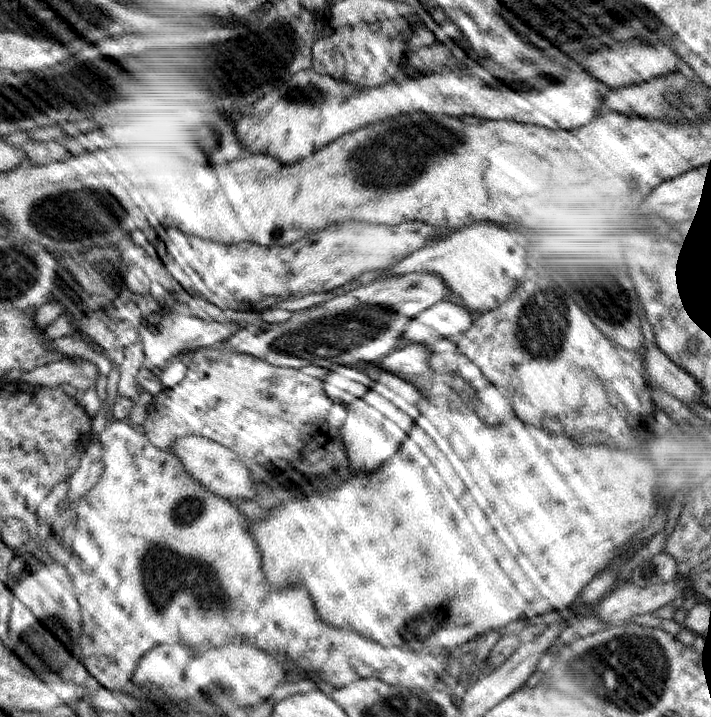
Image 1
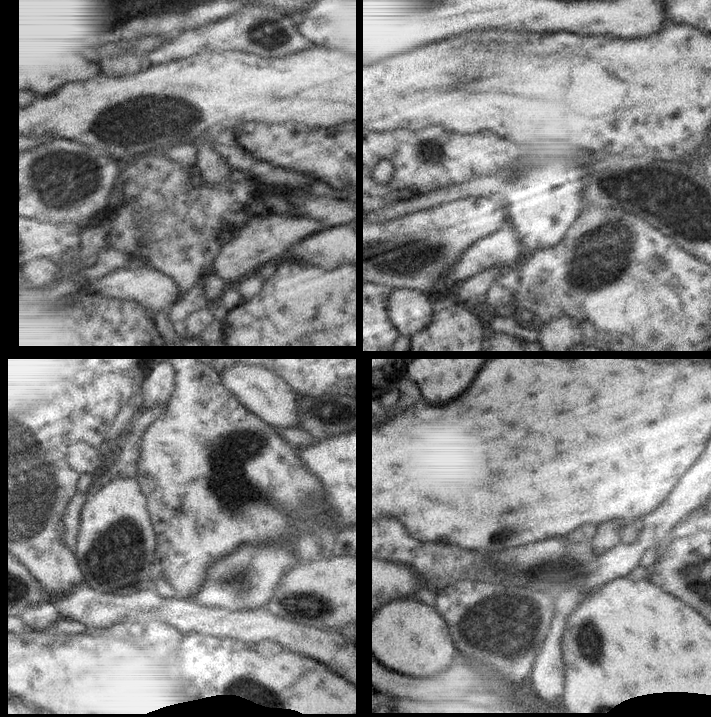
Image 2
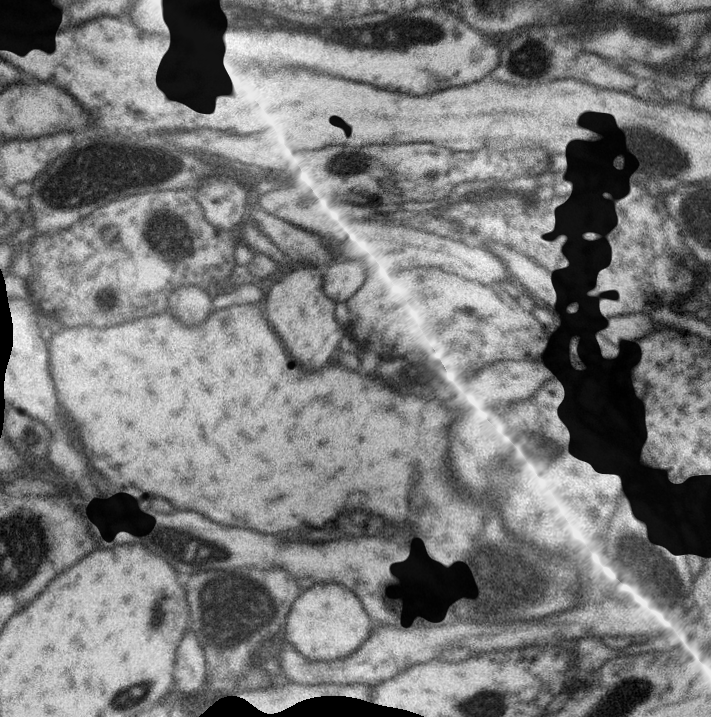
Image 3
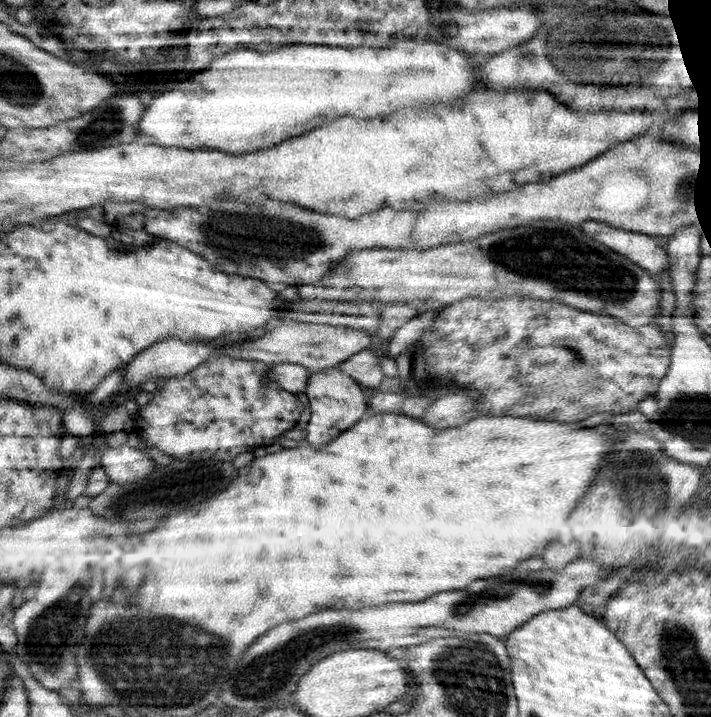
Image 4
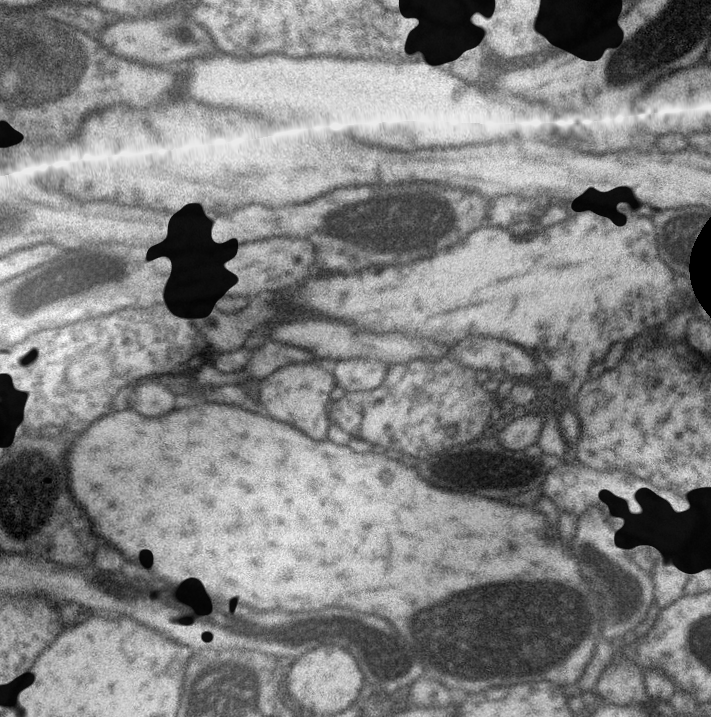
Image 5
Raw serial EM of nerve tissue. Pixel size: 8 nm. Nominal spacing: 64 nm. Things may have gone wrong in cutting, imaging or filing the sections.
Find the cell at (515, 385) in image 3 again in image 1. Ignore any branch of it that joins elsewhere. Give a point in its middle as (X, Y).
(211, 462)

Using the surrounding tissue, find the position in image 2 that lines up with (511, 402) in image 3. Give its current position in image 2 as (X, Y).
(240, 407)

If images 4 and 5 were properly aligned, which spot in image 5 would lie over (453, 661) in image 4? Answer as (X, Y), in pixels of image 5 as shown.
(241, 674)

